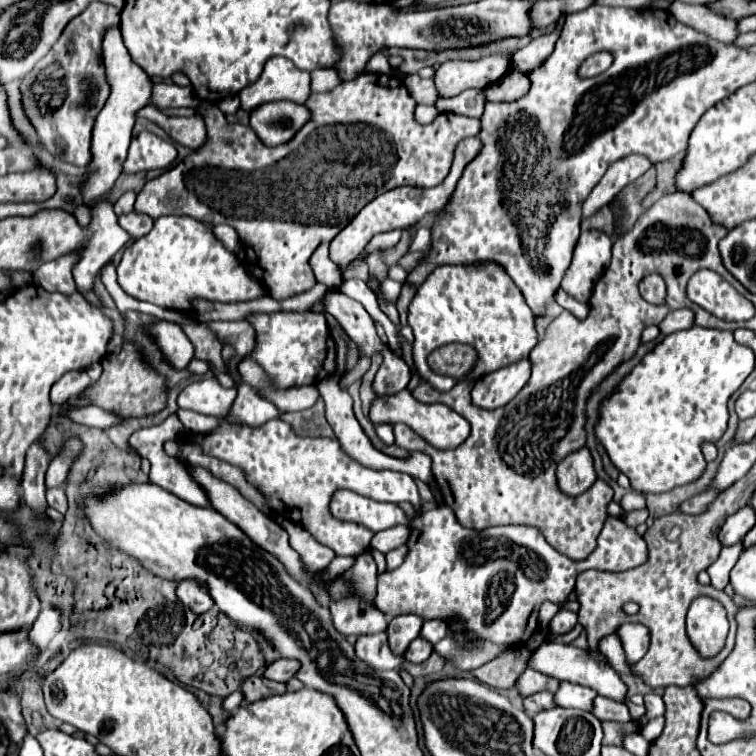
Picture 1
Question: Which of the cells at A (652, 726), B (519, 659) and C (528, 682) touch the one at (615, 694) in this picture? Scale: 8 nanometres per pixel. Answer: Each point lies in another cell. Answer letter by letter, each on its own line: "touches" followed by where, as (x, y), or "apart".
A: apart
B: touches (529, 659)
C: touches (545, 674)

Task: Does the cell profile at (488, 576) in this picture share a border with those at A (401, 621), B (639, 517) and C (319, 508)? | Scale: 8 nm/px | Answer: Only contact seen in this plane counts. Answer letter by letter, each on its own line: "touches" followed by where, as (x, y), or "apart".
A: touches (408, 613)
B: touches (626, 522)
C: touches (363, 496)

